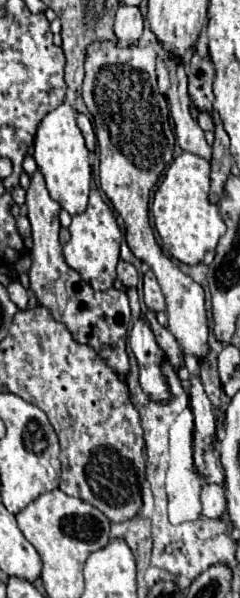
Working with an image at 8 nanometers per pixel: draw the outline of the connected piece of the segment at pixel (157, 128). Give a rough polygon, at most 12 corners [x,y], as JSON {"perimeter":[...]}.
{"perimeter":[[94,42],[84,102],[100,186],[166,298],[186,356],[208,352],[204,290],[156,242],[172,162],[156,52]]}

